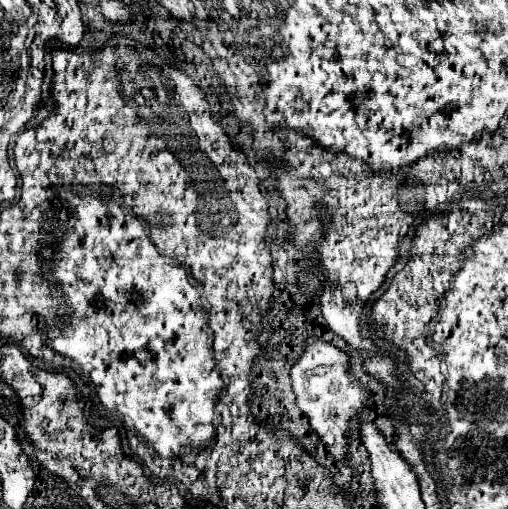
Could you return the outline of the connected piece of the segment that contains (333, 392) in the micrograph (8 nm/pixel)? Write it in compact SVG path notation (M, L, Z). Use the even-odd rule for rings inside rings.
M307 338L303 348L303 354L299 360L291 366L291 388L295 394L295 404L299 410L309 418L311 430L321 438L325 444L325 450L339 462L347 460L347 450L351 444L349 438L349 420L363 410L369 410L373 406L367 406L371 400L371 392L355 378L351 372L351 360L345 358L343 350L337 350L333 344L323 342L321 338Z

